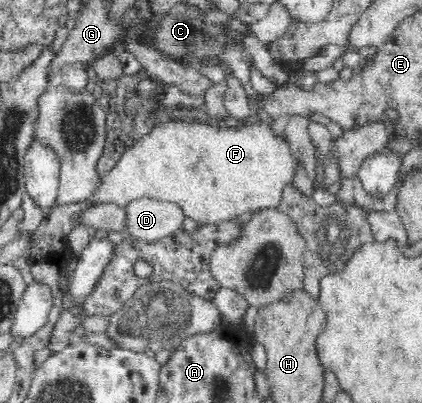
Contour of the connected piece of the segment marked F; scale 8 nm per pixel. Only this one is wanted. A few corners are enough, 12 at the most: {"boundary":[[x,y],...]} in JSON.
{"boundary":[[258,122],[158,123],[80,204],[276,208],[294,160]]}

